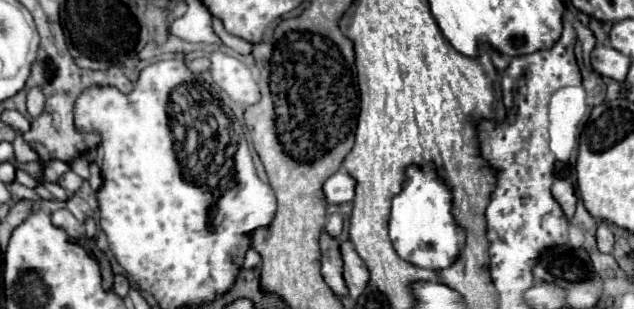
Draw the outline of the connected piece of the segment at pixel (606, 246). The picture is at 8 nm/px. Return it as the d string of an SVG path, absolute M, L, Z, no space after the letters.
M600 223L600 225L598 225L596 241L598 241L598 249L600 249L602 253L612 253L612 249L614 249L614 235L612 235L612 231L608 229L606 223Z

